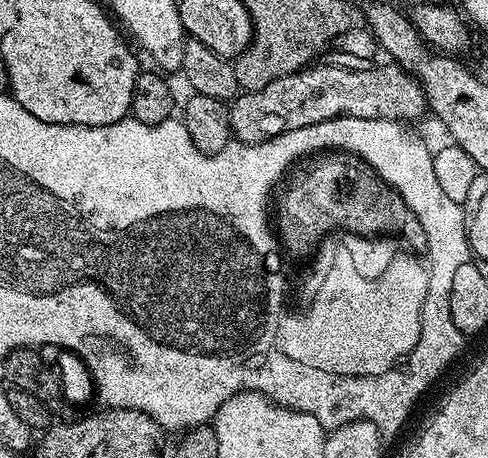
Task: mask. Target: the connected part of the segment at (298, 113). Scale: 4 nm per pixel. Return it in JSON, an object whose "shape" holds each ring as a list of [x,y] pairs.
{"shape":[[[395,62],[387,63],[388,64],[380,64],[377,68],[368,68],[372,66],[356,66],[360,68],[339,68],[336,64],[317,63],[315,66],[305,66],[294,74],[278,78],[274,82],[270,82],[266,86],[262,86],[262,90],[254,90],[253,92],[241,91],[239,95],[231,101],[228,109],[228,121],[232,127],[233,137],[235,137],[235,139],[241,144],[257,144],[263,140],[274,138],[283,132],[289,132],[290,130],[302,130],[302,126],[314,126],[318,122],[326,122],[330,118],[338,118],[339,116],[349,116],[350,118],[370,118],[371,120],[398,120],[401,122],[412,122],[408,120],[418,119],[419,116],[422,115],[423,112],[426,112],[426,109],[428,108],[428,100],[424,97],[422,86],[418,81],[416,81],[414,76],[411,76],[408,71],[401,68],[399,64]]]}

